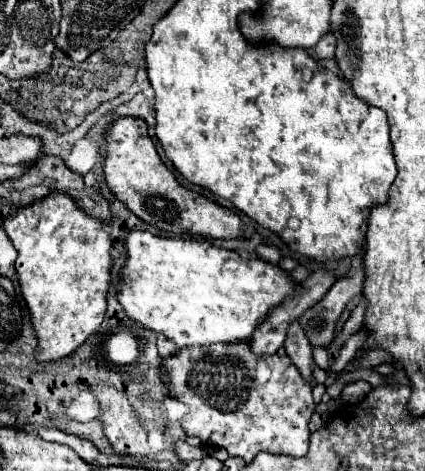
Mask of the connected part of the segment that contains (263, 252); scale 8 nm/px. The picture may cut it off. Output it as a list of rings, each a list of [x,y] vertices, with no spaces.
[[[259,245],[257,247],[257,255],[261,259],[269,261],[269,263],[275,263],[275,265],[281,261],[281,251],[277,247],[273,247],[273,245]]]

